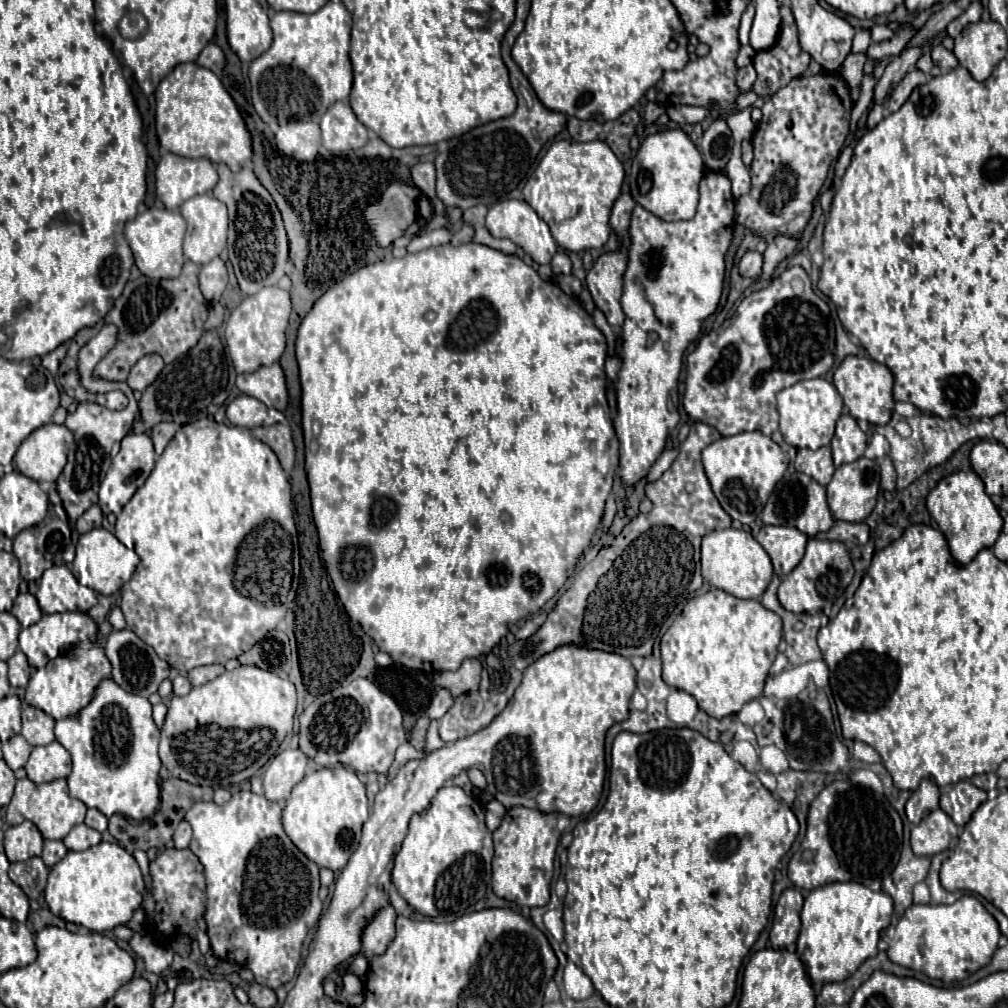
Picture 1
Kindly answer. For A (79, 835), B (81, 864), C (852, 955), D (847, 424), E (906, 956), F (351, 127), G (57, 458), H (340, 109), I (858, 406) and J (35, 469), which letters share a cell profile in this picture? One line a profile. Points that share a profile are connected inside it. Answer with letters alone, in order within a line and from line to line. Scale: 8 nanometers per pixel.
A
B
C
D
E
F H
G J
I

